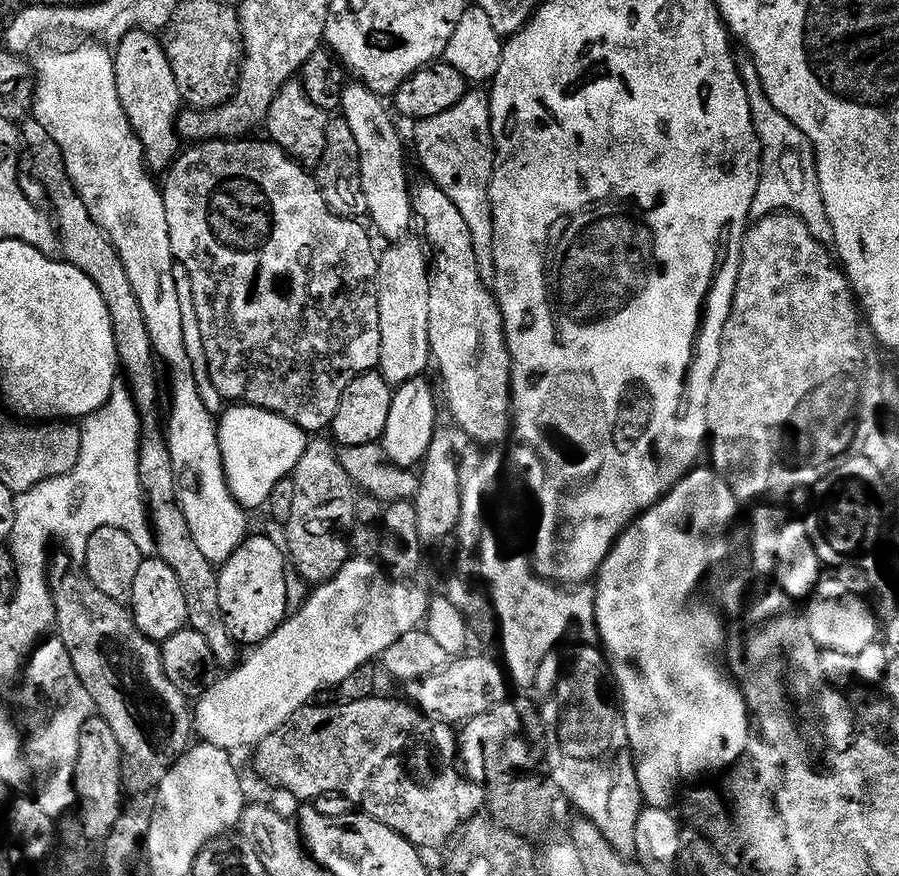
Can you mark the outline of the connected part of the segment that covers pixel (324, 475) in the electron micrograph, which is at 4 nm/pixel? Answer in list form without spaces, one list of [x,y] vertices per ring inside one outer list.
[[[324,438],[309,439],[306,450],[291,475],[295,491],[294,506],[290,506],[286,521],[286,552],[290,557],[291,567],[301,579],[312,586],[324,584],[332,576],[336,576],[338,570],[349,560],[350,533],[356,523],[358,503],[357,489],[340,465],[337,445],[331,439],[320,439]]]

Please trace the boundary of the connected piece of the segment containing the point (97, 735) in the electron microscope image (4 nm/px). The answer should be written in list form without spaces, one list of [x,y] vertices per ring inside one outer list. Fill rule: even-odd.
[[[94,714],[82,726],[82,734],[78,742],[78,758],[76,759],[76,804],[80,808],[80,824],[84,827],[84,836],[88,840],[103,842],[114,830],[114,822],[125,811],[124,771],[122,770],[122,754],[118,750],[118,738],[114,738],[114,730],[100,717]]]

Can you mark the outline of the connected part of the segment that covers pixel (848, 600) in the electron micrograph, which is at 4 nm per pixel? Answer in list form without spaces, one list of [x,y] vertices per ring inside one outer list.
[[[824,578],[817,584],[815,592],[812,593],[810,599],[807,601],[806,619],[810,626],[810,634],[814,638],[814,642],[824,652],[830,650],[838,650],[840,654],[850,654],[851,656],[858,656],[866,646],[870,646],[878,640],[878,628],[876,632],[877,613],[870,607],[869,601],[863,595],[856,595],[846,590],[841,582],[836,578]]]

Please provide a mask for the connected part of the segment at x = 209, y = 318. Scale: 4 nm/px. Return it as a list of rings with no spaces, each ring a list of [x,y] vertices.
[[[237,138],[235,140],[206,140],[203,142],[196,142],[191,145],[189,150],[181,151],[176,160],[168,169],[166,175],[162,180],[162,191],[164,194],[164,205],[166,206],[166,226],[170,230],[170,246],[172,247],[172,254],[177,265],[184,267],[184,272],[188,275],[187,287],[192,294],[192,301],[196,307],[198,314],[198,322],[202,330],[202,342],[204,343],[204,357],[208,363],[208,377],[214,386],[214,390],[218,390],[218,394],[228,402],[235,402],[238,404],[249,404],[255,408],[262,410],[270,410],[276,412],[280,416],[284,416],[290,422],[294,422],[306,433],[320,434],[323,430],[331,429],[332,419],[338,410],[338,402],[342,398],[342,394],[346,390],[346,386],[354,377],[362,375],[364,372],[371,372],[380,368],[380,347],[382,346],[382,330],[380,329],[380,311],[378,310],[378,298],[376,297],[376,265],[378,263],[377,249],[372,249],[372,240],[368,237],[369,229],[363,228],[360,225],[361,221],[356,218],[349,218],[347,216],[339,216],[337,212],[332,211],[330,206],[326,206],[326,198],[322,198],[320,188],[316,185],[316,177],[309,169],[302,167],[296,161],[290,159],[283,150],[276,144],[265,142],[263,144],[260,140],[252,140],[256,138]]]

